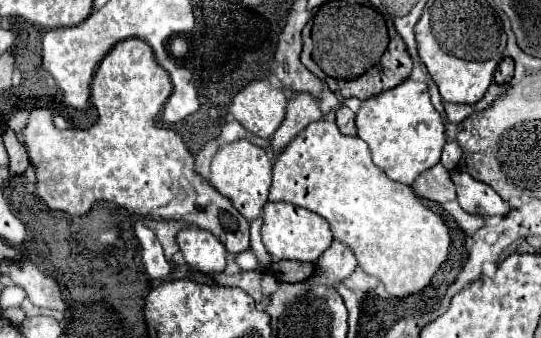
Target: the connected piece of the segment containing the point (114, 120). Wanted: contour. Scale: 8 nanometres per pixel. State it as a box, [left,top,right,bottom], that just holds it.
[23,39,249,255]

